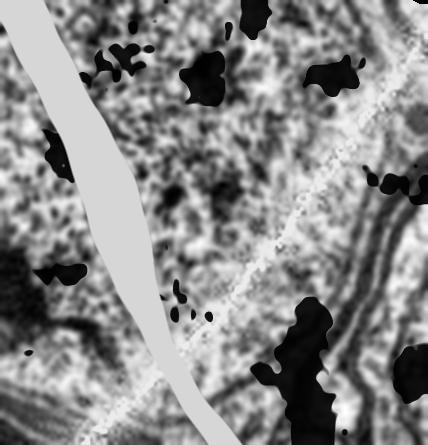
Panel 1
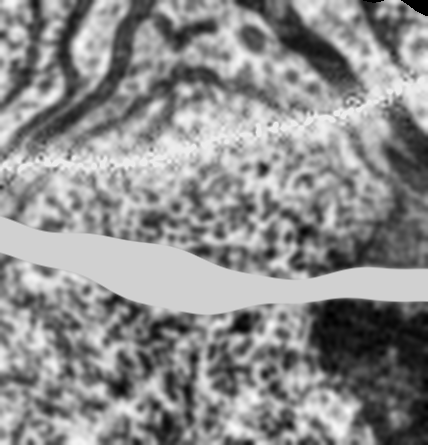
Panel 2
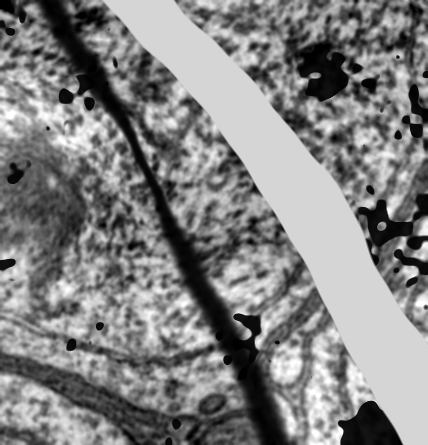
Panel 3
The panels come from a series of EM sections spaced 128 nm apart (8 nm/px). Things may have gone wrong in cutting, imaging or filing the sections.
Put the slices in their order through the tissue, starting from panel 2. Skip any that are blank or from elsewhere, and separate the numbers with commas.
2, 1, 3

